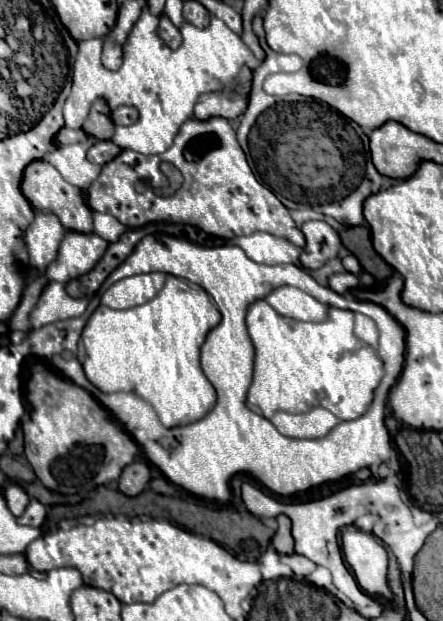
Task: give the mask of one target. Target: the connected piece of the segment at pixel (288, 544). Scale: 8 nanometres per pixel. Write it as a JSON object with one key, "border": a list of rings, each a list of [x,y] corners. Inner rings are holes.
{"border":[[[278,516],[278,530],[272,538],[272,546],[280,552],[280,554],[294,554],[294,540],[290,534],[292,522],[286,516]]]}

